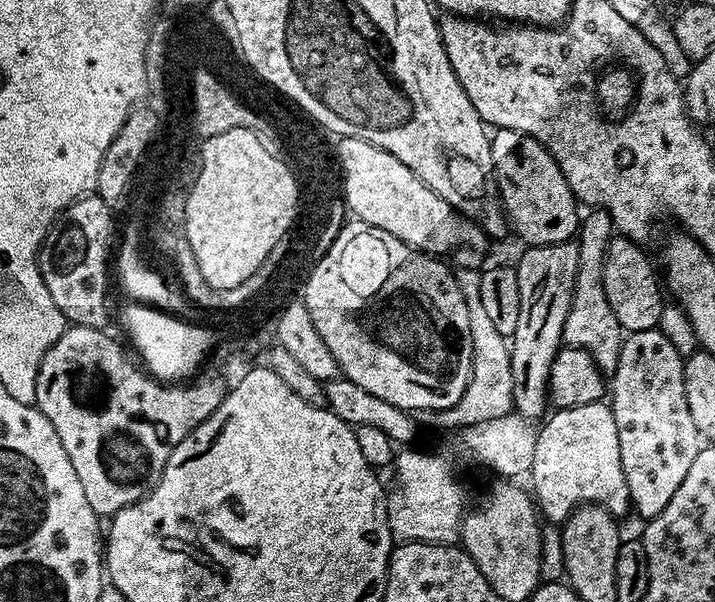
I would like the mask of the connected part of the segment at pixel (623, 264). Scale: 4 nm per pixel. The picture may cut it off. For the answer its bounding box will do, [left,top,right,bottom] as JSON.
[604,234,666,333]

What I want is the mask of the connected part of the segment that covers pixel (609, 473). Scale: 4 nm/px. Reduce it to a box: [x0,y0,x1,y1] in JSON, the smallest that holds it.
[530,402,632,526]

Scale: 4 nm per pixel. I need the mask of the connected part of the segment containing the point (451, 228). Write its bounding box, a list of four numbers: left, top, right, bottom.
[334,136,486,254]

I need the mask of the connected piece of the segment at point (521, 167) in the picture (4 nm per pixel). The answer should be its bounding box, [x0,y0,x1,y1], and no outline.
[491,129,578,245]

